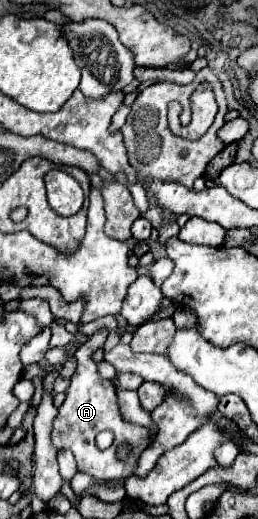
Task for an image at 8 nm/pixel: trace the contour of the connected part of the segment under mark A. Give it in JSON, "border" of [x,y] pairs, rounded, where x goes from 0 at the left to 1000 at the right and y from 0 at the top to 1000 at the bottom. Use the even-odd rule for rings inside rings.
{"border":[[[395,632],[372,644],[357,644],[295,674],[287,690],[302,694],[302,705],[295,705],[295,717],[279,721],[279,728],[271,728],[271,744],[256,751],[256,771],[225,786],[225,802],[209,805],[202,859],[217,867],[240,867],[240,863],[279,867],[310,909],[341,909],[341,913],[357,913],[357,917],[372,917],[388,925],[395,921],[403,925],[419,925],[419,921],[442,925],[442,921],[473,921],[473,917],[512,913],[512,890],[527,890],[543,871],[574,859],[574,829],[550,825],[550,821],[527,821],[527,817],[504,817],[504,813],[473,809],[473,802],[457,794],[457,775],[450,775],[450,748],[442,748],[442,740],[426,732],[388,724],[380,705],[357,694],[357,682],[380,671],[403,667],[411,651],[419,651],[419,636]],[[395,829],[426,829],[442,836],[442,852],[411,867],[388,867],[388,863],[372,863],[372,855],[357,855],[372,836],[395,832]],[[465,852],[512,852],[512,875],[488,886],[457,886],[450,882],[450,859]]]}

